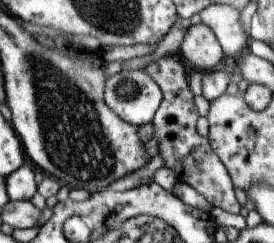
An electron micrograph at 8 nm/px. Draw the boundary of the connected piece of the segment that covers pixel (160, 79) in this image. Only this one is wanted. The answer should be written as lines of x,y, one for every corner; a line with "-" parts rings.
165,55
158,58
157,61
153,61
145,65
142,69
148,76
155,80
155,83
159,86
162,100
159,107
155,110
154,116
151,118
151,127
153,127
151,142
161,156
163,165
167,167
169,171
173,171
177,182
187,184
192,187
199,195
202,195
212,207
219,207
223,211
229,213
239,213
239,203
235,198
233,192
234,186
230,180
229,174
225,169
225,166
221,163
221,160
217,157
217,154
211,149
208,138
200,136
196,130
196,121
198,118
197,110
193,104
193,94
189,90
186,65
176,55

